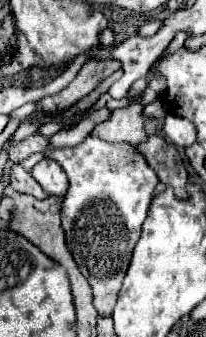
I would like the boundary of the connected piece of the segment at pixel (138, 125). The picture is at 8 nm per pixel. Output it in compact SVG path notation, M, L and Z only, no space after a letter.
M131 104L121 110L113 110L109 120L97 124L91 132L91 136L101 138L105 142L129 142L129 144L139 144L147 140L143 120L141 120L141 110L143 106Z

